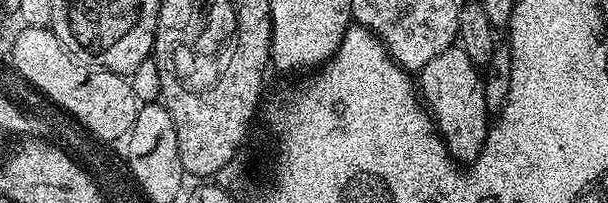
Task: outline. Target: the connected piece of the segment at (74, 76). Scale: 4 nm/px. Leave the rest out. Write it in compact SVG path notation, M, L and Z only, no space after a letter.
M24 26L20 32L22 36L16 43L16 64L20 66L22 76L34 87L52 94L56 101L76 111L104 144L112 144L115 138L123 139L132 129L138 109L131 81L125 75L77 60L47 26Z

